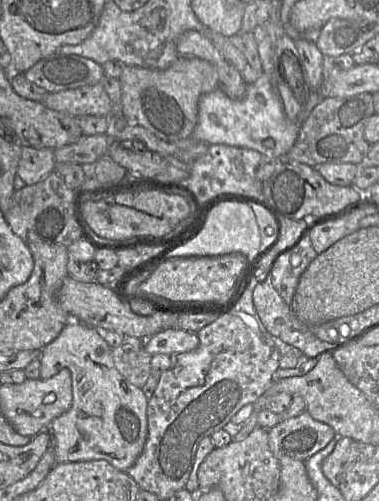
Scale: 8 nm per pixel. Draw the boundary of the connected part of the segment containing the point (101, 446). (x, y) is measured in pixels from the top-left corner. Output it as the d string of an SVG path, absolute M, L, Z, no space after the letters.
M70 319L61 333L40 351L39 379L49 379L62 369L68 369L72 379L71 406L66 412L53 419L47 430L51 435L56 464L106 460L115 468L126 472L144 448L148 432L148 399L142 389L133 385L117 371L113 363L112 349L103 339L102 331L78 319Z

